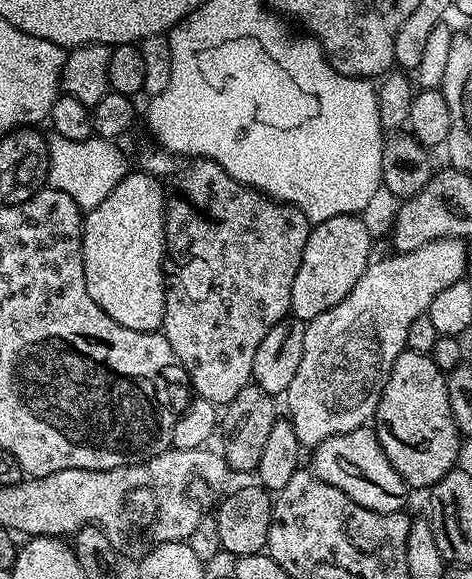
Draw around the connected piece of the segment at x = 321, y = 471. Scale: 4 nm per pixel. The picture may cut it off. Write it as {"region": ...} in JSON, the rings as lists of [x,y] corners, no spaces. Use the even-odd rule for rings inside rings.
{"region":[[[365,427],[334,435],[315,446],[311,453],[310,468],[314,476],[322,479],[322,483],[330,483],[330,487],[338,487],[338,491],[354,499],[354,503],[379,513],[398,513],[405,508],[410,487],[402,475],[394,471],[390,459],[386,459],[386,451],[382,451],[378,443],[375,428]]]}

